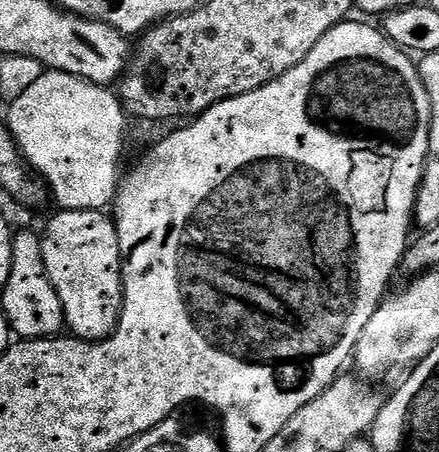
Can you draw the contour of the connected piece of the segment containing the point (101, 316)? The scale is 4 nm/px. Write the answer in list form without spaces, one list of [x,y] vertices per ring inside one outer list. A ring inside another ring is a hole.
[[[57,210],[40,238],[43,266],[59,294],[65,328],[79,340],[107,339],[117,329],[123,302],[119,234],[112,215],[101,210]]]

